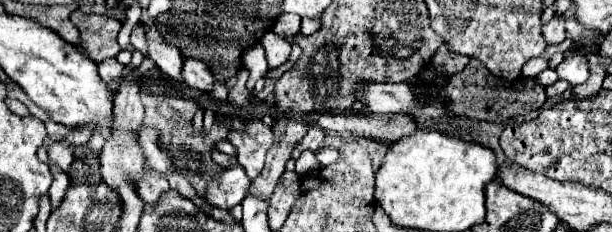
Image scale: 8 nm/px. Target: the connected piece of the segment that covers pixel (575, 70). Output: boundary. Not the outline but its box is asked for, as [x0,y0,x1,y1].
[555,48,589,86]

